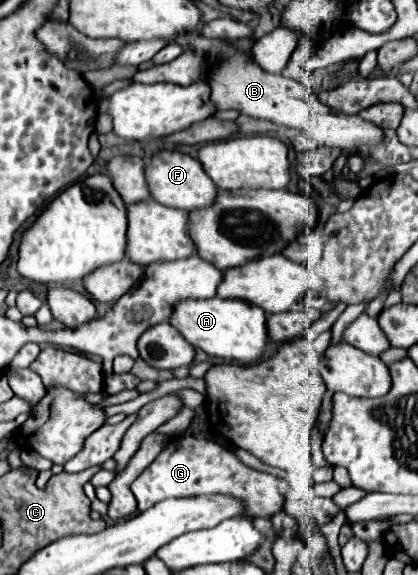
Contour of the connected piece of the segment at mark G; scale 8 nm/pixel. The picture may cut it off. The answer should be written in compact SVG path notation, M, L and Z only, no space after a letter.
M174 436L170 444L158 454L158 458L132 482L132 492L138 500L138 510L148 510L164 498L182 498L182 496L200 496L200 494L232 494L240 498L246 506L246 514L256 518L270 518L283 509L284 496L288 490L288 482L280 480L266 472L258 472L242 464L230 450L224 446L188 436Z

